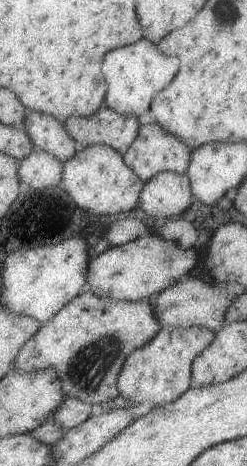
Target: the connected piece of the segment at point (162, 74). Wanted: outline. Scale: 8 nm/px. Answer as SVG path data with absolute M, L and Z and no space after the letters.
M144 39L109 50L104 55L101 69L107 88L103 106L114 110L116 114L138 117L148 111L154 94L168 86L174 78L178 72L178 58L166 55L160 46Z

